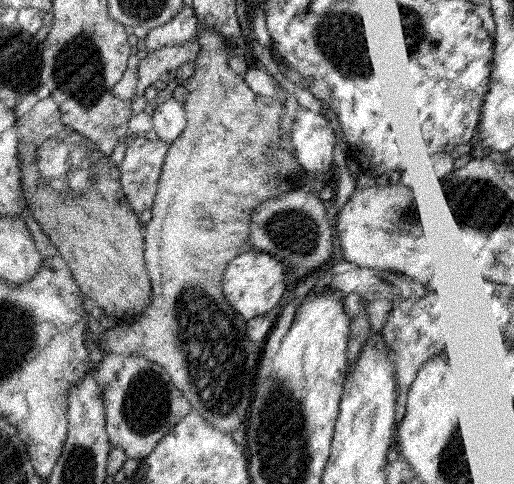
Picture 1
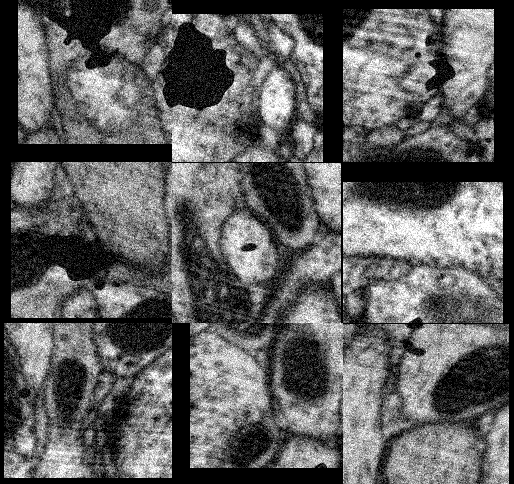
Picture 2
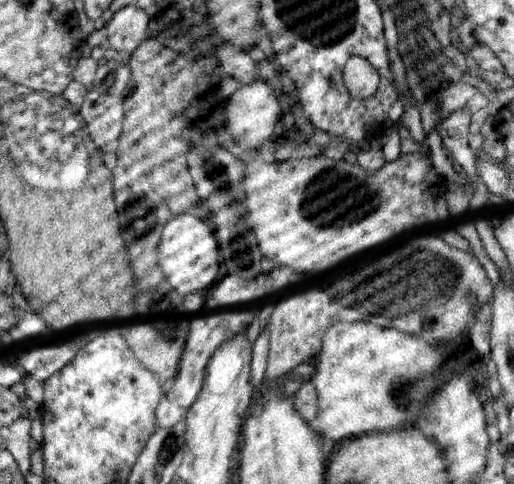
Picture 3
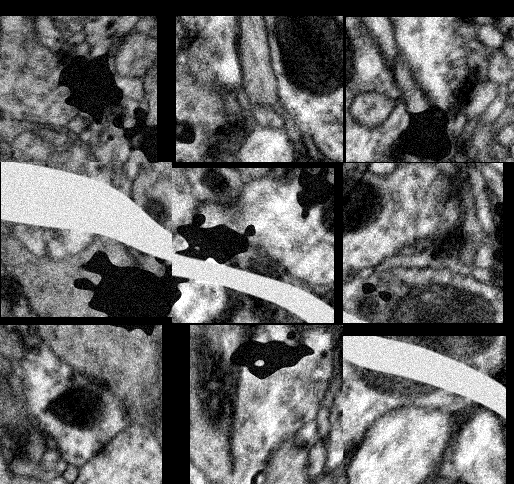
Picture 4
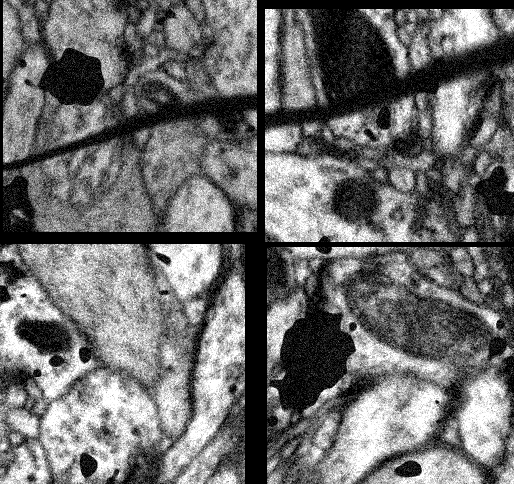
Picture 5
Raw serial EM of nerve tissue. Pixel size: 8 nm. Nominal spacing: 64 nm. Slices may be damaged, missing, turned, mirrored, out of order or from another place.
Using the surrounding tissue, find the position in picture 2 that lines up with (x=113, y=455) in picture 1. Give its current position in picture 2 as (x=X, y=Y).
(x=106, y=368)

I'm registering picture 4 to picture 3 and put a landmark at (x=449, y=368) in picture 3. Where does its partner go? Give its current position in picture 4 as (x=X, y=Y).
(x=478, y=423)

